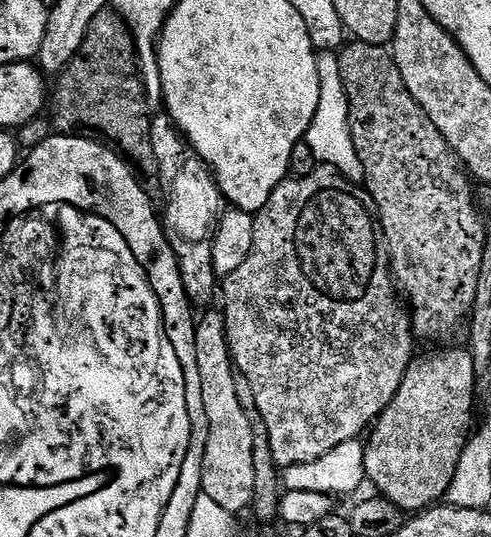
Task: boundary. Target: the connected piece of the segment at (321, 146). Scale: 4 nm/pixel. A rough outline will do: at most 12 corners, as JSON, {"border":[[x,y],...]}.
{"border":[[318,53],[319,108],[303,141],[320,165],[364,183],[340,57]]}

